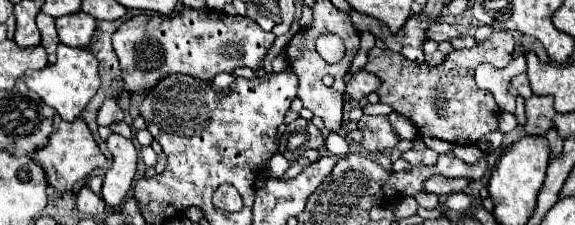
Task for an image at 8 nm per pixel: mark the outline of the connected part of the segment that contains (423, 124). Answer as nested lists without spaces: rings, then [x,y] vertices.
[[[495,31],[487,41],[477,43],[471,49],[453,49],[443,63],[431,67],[427,63],[415,63],[401,53],[373,47],[368,53],[364,70],[377,75],[381,85],[377,95],[383,103],[391,105],[395,113],[409,119],[417,131],[425,137],[449,141],[453,145],[475,145],[483,135],[499,129],[501,107],[491,91],[481,91],[475,85],[475,69],[479,63],[493,63],[503,69],[513,59],[515,39],[507,31]]]

